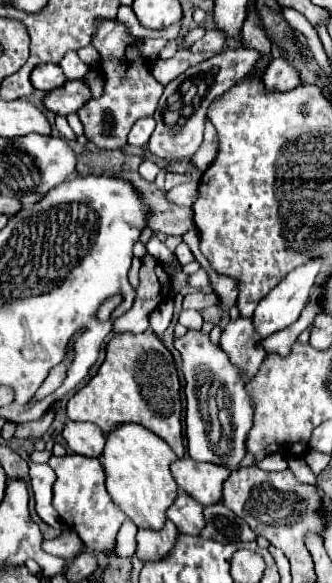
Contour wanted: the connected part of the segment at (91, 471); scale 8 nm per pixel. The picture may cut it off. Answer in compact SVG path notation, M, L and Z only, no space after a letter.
M69 452L61 458L51 456L49 466L57 474L57 480L53 484L53 506L59 512L61 520L69 528L77 530L79 538L85 542L87 548L103 554L115 554L115 538L127 516L113 504L111 496L105 490L103 464L99 460Z

